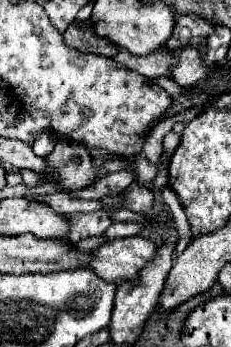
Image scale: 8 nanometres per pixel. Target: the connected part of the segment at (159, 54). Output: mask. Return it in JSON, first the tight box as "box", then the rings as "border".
{"box":[115,49,177,77],"border":[[[119,49],[115,59],[121,65],[125,65],[127,69],[141,73],[143,77],[159,77],[159,75],[169,77],[169,65],[177,61],[173,55],[169,55],[167,51],[161,51],[161,49],[157,49],[149,55],[133,55],[125,49]]]}

